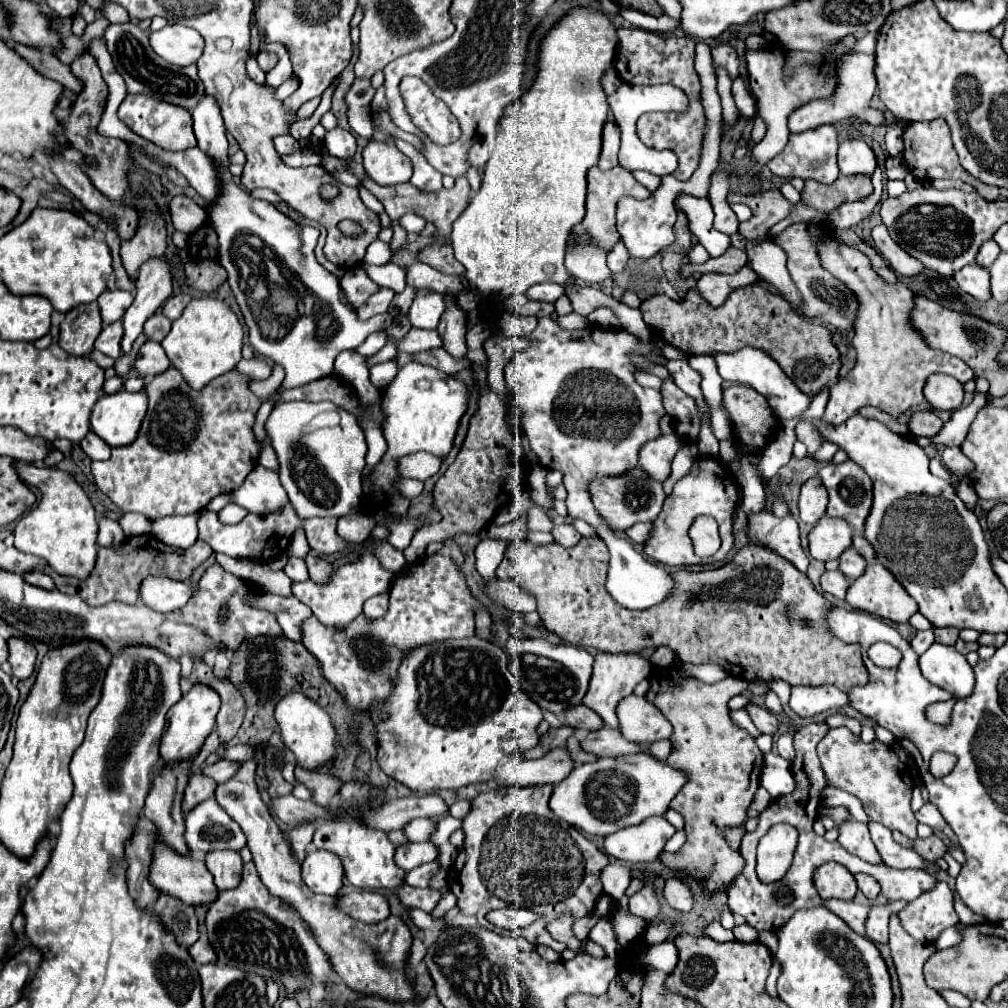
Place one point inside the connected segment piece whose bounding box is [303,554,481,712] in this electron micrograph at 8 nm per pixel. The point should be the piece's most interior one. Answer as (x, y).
(430, 602)

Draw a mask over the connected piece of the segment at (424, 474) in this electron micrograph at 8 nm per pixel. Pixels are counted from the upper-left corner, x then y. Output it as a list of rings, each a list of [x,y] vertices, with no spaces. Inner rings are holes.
[[[415,452],[399,460],[401,476],[415,478],[415,480],[427,480],[439,470],[439,466],[441,466],[441,460],[437,456],[431,456],[429,452]]]

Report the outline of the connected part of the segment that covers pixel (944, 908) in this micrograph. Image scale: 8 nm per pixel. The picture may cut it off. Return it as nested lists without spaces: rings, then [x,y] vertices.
[[[937,882],[931,892],[923,892],[897,916],[903,928],[923,944],[933,944],[945,928],[959,920],[953,910],[953,892],[945,882]]]

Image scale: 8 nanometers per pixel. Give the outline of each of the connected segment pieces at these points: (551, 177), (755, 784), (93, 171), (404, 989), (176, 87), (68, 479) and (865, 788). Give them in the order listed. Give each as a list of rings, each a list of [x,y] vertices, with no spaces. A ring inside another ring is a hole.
[[[571,8],[567,10],[549,32],[545,32],[545,36],[539,42],[539,52],[537,52],[537,74],[533,78],[531,88],[517,100],[511,102],[505,112],[501,114],[499,122],[497,122],[497,144],[495,150],[491,152],[491,158],[485,164],[485,172],[483,172],[483,182],[481,182],[481,190],[473,196],[473,200],[469,202],[469,206],[465,208],[465,212],[455,220],[453,224],[453,248],[455,248],[455,258],[467,268],[467,280],[473,286],[475,292],[479,294],[489,294],[489,292],[499,292],[503,296],[511,296],[511,294],[525,294],[527,288],[531,288],[533,284],[539,282],[555,282],[561,284],[563,288],[567,288],[571,274],[567,272],[563,258],[565,258],[565,246],[569,240],[569,234],[573,230],[575,224],[579,224],[585,216],[585,196],[587,196],[587,170],[591,166],[597,166],[599,156],[601,156],[601,132],[603,126],[607,122],[607,114],[609,114],[609,104],[607,104],[607,94],[603,92],[601,86],[601,78],[603,72],[607,72],[607,68],[613,66],[615,60],[615,52],[617,52],[617,44],[619,44],[619,36],[617,36],[617,28],[613,26],[613,22],[609,20],[607,14],[603,14],[601,10],[593,10],[593,8]]]
[[[675,666],[675,668],[653,670],[649,684],[651,684],[651,688],[647,692],[647,698],[663,712],[663,716],[673,726],[673,736],[669,738],[673,744],[673,752],[667,758],[667,764],[671,764],[675,768],[685,768],[685,772],[689,776],[689,782],[671,800],[671,808],[685,816],[687,842],[683,844],[681,850],[673,852],[673,854],[661,852],[659,858],[667,868],[687,872],[691,878],[695,878],[703,886],[705,896],[713,898],[713,894],[719,888],[723,888],[723,890],[729,888],[731,882],[735,880],[735,876],[739,876],[739,872],[743,870],[743,856],[741,856],[741,852],[737,852],[729,846],[723,830],[727,826],[735,828],[735,826],[745,824],[747,808],[759,788],[759,772],[761,772],[761,764],[763,764],[763,752],[755,746],[753,736],[749,736],[745,730],[737,728],[729,720],[729,710],[727,710],[727,702],[733,696],[741,694],[747,688],[747,682],[739,680],[739,678],[725,678],[717,684],[705,684],[705,682],[699,682],[699,680],[687,676],[685,672],[681,672]]]
[[[85,52],[81,58],[77,58],[71,64],[71,72],[79,80],[85,82],[85,88],[77,96],[77,102],[71,108],[71,116],[63,122],[63,134],[65,134],[67,142],[71,144],[71,148],[79,150],[83,154],[83,160],[91,164],[91,168],[87,168],[87,176],[91,178],[93,186],[97,190],[101,190],[107,198],[119,200],[129,190],[127,172],[131,170],[131,156],[129,156],[129,146],[123,140],[105,138],[97,132],[97,126],[101,122],[101,112],[103,112],[103,100],[107,100],[107,84],[103,82],[99,66],[89,52]]]
[[[253,760],[241,762],[239,772],[231,780],[217,786],[215,798],[217,798],[219,806],[247,834],[247,846],[253,854],[253,862],[257,866],[261,882],[269,888],[269,892],[275,898],[287,902],[287,906],[291,906],[299,912],[299,916],[309,924],[317,944],[323,948],[333,972],[351,990],[361,992],[361,994],[379,996],[379,998],[393,1000],[393,1002],[413,1000],[415,990],[413,990],[413,986],[407,984],[405,974],[403,974],[405,958],[411,948],[411,932],[409,932],[407,924],[403,922],[403,918],[391,914],[387,920],[383,920],[379,924],[363,924],[359,920],[353,920],[339,908],[339,900],[341,900],[339,896],[323,896],[323,894],[311,892],[299,876],[301,864],[293,858],[291,846],[287,844],[285,836],[281,834],[269,808],[261,800],[261,794],[255,784],[255,770],[257,770],[257,762],[253,762]]]
[[[125,22],[125,24],[109,24],[105,28],[103,34],[109,54],[113,56],[113,64],[117,68],[117,72],[123,76],[125,86],[127,86],[127,94],[145,94],[151,96],[155,100],[163,100],[187,110],[193,110],[195,104],[199,104],[199,100],[205,96],[203,92],[203,82],[197,76],[197,68],[195,66],[173,66],[167,64],[165,60],[161,60],[149,46],[147,40],[147,32],[143,32],[137,24],[133,22]],[[191,84],[193,84],[193,94],[191,94]]]
[[[19,462],[17,472],[23,482],[41,488],[41,502],[27,512],[15,526],[15,548],[27,554],[41,556],[57,574],[87,578],[97,556],[97,518],[95,510],[69,472],[59,468],[37,468]]]
[[[831,728],[827,736],[817,746],[821,766],[827,774],[829,786],[841,788],[849,794],[855,794],[869,820],[881,822],[891,830],[899,830],[907,838],[917,838],[917,820],[911,810],[911,790],[913,782],[905,778],[905,766],[897,758],[897,754],[883,744],[883,762],[881,762],[881,742],[873,740],[871,744],[863,744],[861,738],[855,738],[847,728]]]

